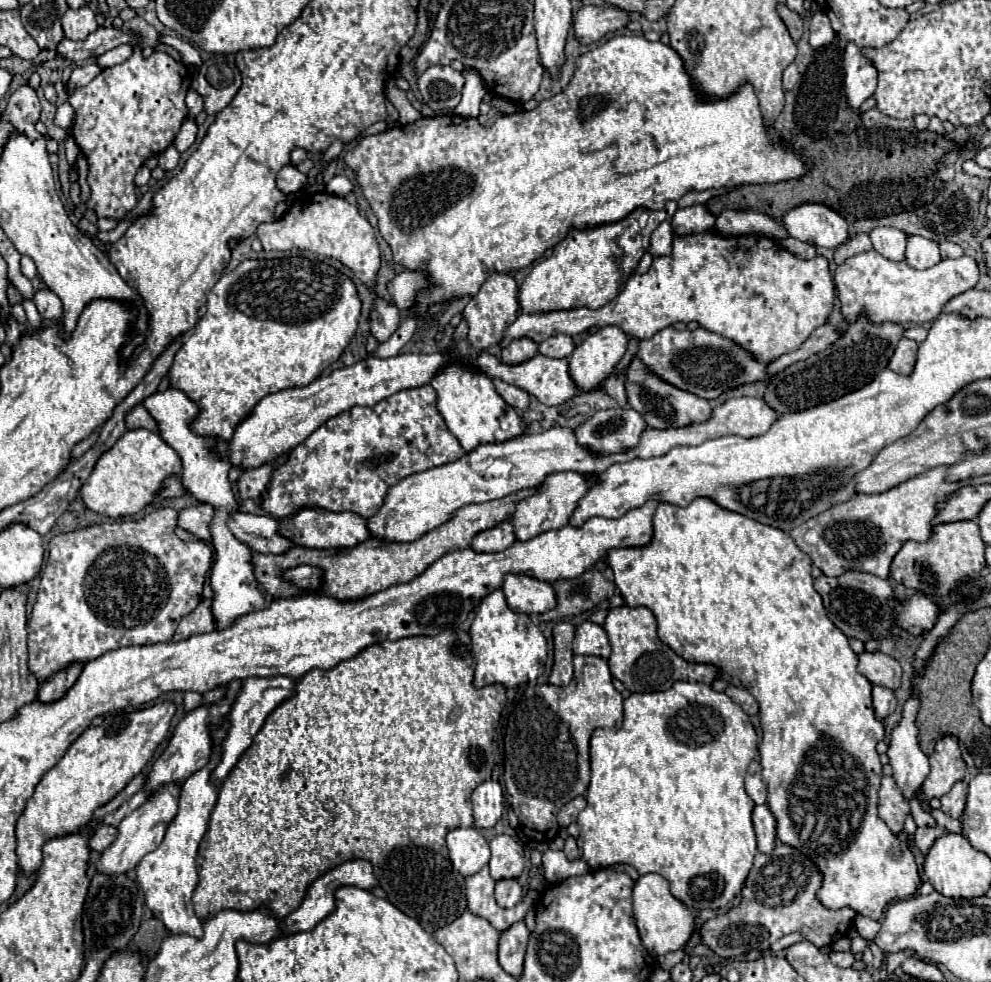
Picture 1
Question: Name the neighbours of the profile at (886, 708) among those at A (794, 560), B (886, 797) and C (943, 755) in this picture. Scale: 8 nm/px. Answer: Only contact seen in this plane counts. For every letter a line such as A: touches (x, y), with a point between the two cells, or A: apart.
A: touches (872, 706)
B: apart
C: apart

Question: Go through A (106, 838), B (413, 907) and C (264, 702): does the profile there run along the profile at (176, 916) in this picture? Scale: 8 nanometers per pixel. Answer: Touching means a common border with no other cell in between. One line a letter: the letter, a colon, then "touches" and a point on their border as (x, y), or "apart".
A: apart
B: touches (197, 854)
C: touches (221, 751)

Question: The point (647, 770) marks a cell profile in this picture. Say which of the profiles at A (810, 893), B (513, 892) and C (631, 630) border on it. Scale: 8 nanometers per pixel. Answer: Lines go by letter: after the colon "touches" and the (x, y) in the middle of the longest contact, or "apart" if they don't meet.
A: touches (748, 872)
B: apart
C: touches (672, 686)

